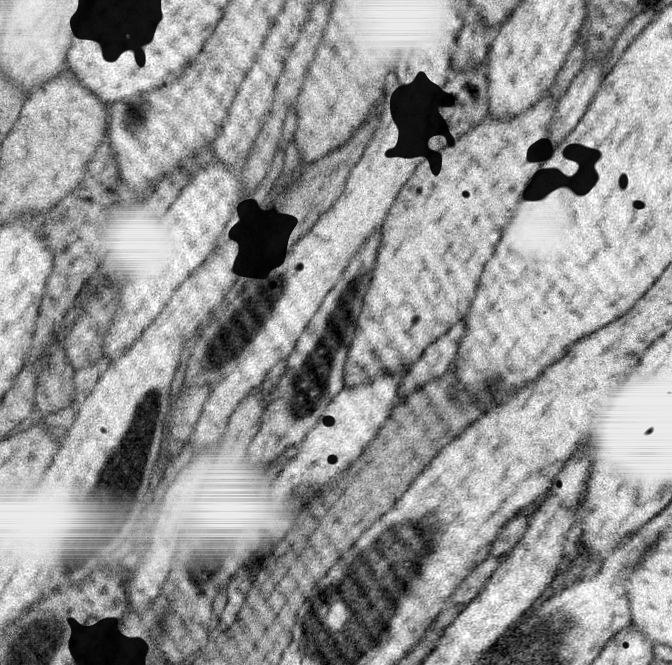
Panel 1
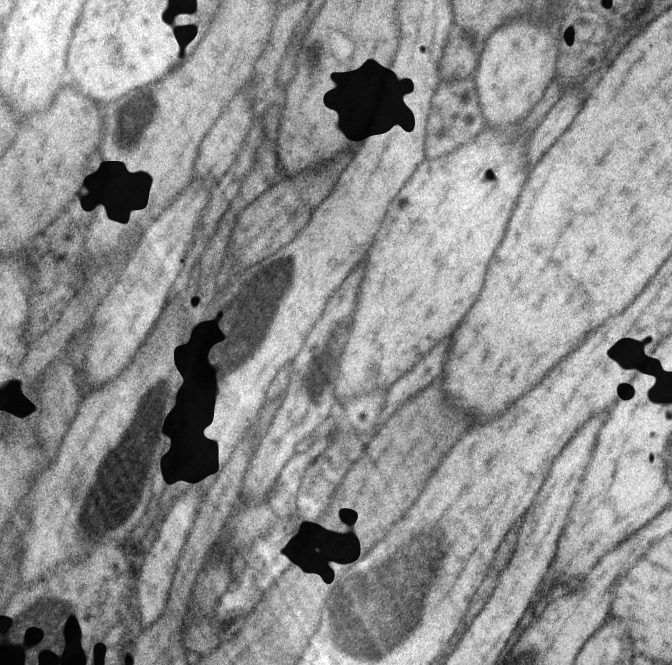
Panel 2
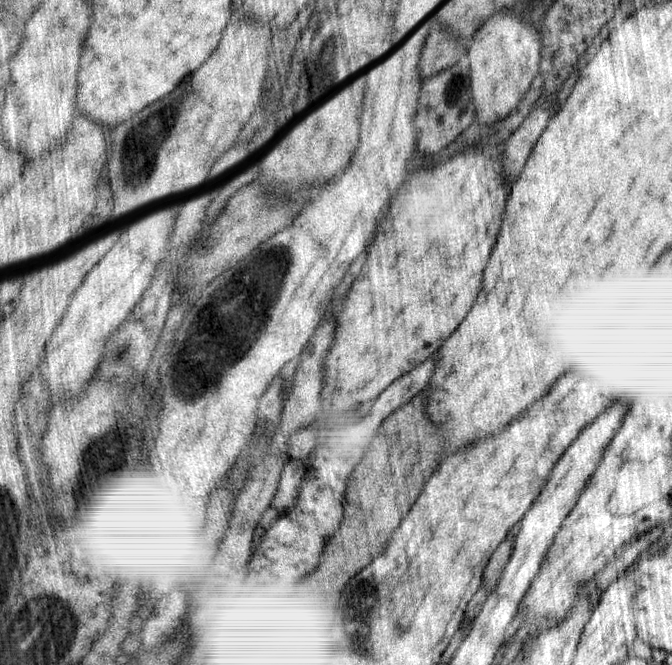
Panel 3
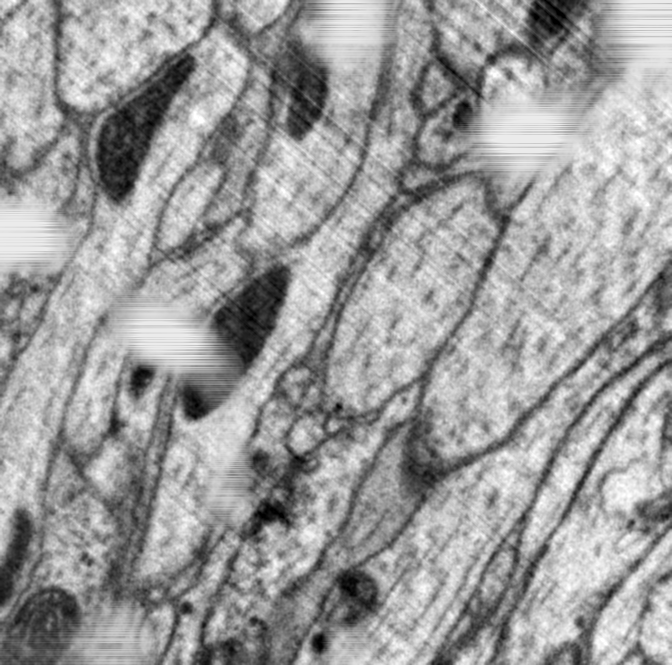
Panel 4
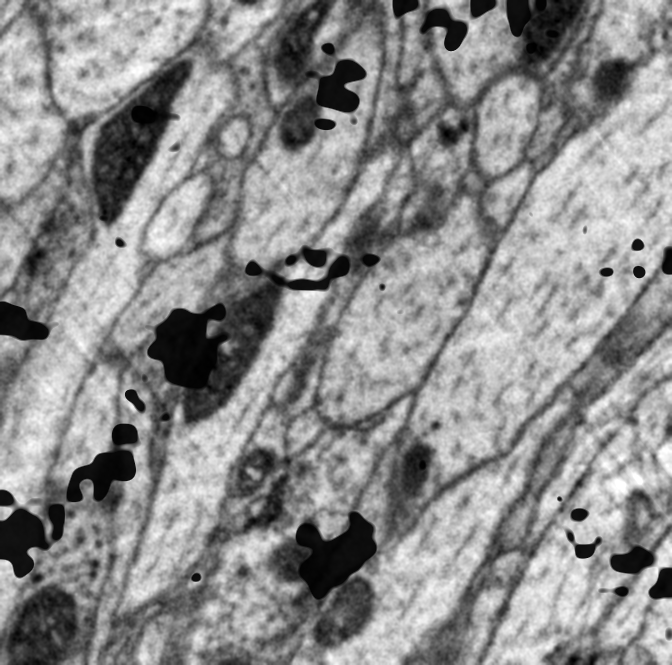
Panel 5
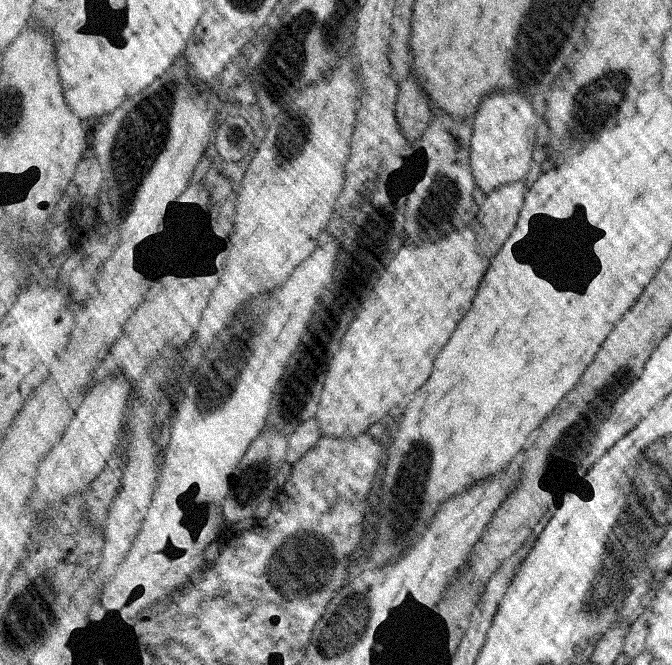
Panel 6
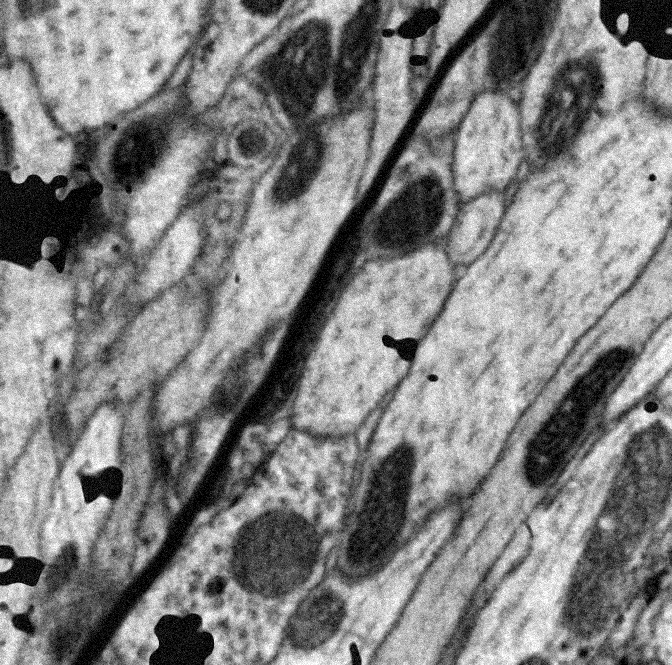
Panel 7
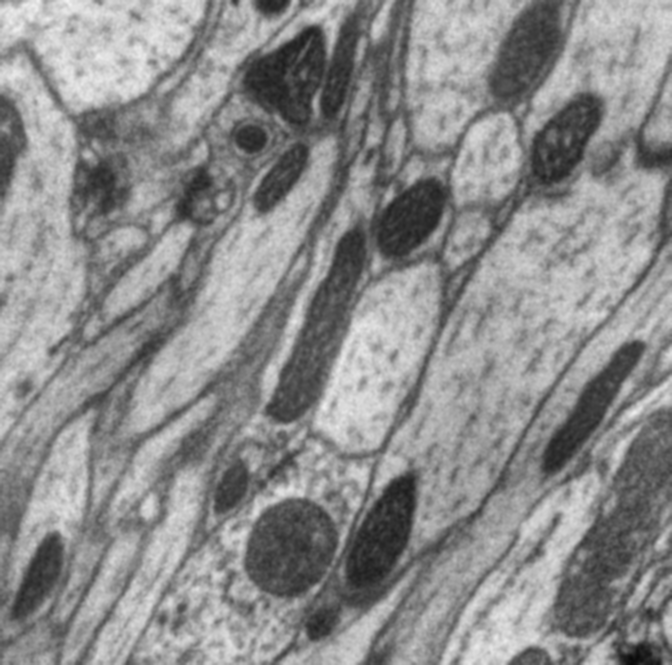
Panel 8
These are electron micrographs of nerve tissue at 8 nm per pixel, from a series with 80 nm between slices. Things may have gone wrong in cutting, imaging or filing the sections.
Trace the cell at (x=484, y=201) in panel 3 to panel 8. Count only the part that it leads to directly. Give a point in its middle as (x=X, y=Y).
(x=388, y=340)

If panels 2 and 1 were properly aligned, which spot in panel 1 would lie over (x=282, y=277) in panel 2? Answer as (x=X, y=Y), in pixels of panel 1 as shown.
(x=286, y=283)

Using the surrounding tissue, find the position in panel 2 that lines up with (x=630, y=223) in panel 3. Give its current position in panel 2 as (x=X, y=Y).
(x=642, y=232)

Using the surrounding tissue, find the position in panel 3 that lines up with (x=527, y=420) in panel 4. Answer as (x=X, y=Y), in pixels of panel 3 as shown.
(x=529, y=421)

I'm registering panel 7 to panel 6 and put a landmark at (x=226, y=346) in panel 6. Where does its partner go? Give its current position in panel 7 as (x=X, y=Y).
(x=238, y=358)

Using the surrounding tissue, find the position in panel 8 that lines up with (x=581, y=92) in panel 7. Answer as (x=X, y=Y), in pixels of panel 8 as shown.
(x=596, y=104)

